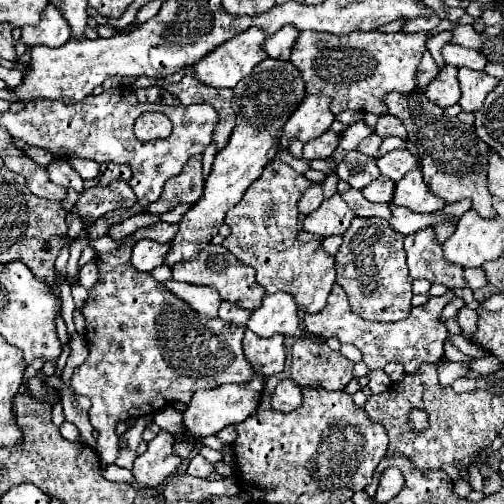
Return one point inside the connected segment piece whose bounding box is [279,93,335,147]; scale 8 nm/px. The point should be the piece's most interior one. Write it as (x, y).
(313, 117)

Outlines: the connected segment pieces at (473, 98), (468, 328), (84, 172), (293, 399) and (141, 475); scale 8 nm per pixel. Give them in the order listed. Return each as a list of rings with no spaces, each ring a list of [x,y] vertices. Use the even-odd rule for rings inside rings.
[[[463,69],[459,71],[459,83],[461,83],[461,99],[459,105],[465,113],[475,113],[483,107],[485,97],[499,85],[499,79],[489,77],[485,71],[473,71]]]
[[[461,307],[459,311],[457,311],[457,323],[459,323],[459,327],[463,329],[463,333],[465,335],[469,335],[473,329],[475,329],[475,323],[477,323],[477,315],[475,315],[475,311],[473,309],[469,309],[469,307]]]
[[[69,159],[69,165],[83,177],[83,179],[93,179],[99,173],[99,163],[91,159]]]
[[[283,379],[271,395],[271,407],[277,411],[283,411],[283,413],[289,413],[301,405],[301,399],[303,399],[301,389],[295,387],[295,383],[291,383],[291,379]]]
[[[161,431],[153,441],[149,441],[147,451],[135,459],[133,475],[141,487],[161,489],[165,485],[165,479],[177,471],[181,459],[173,455],[173,443],[175,437]]]

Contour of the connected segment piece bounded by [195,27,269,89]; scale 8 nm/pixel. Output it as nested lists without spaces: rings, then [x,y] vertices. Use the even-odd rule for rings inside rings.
[[[249,27],[247,31],[243,31],[241,35],[229,39],[227,43],[219,45],[213,53],[209,53],[205,59],[201,59],[199,63],[195,63],[195,75],[211,87],[235,87],[243,77],[247,77],[253,67],[257,63],[261,63],[263,59],[267,59],[269,55],[263,51],[263,41],[267,39],[267,33],[259,27]]]

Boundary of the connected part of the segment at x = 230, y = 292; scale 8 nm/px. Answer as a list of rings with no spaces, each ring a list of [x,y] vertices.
[[[209,243],[205,245],[199,255],[191,261],[179,261],[173,265],[173,279],[175,281],[185,281],[185,283],[193,283],[193,285],[209,285],[215,287],[221,295],[223,301],[237,305],[241,309],[247,311],[257,311],[263,297],[265,297],[265,289],[257,283],[255,279],[255,269],[241,263],[235,255],[231,255],[231,251],[227,251],[223,245],[215,245]]]

